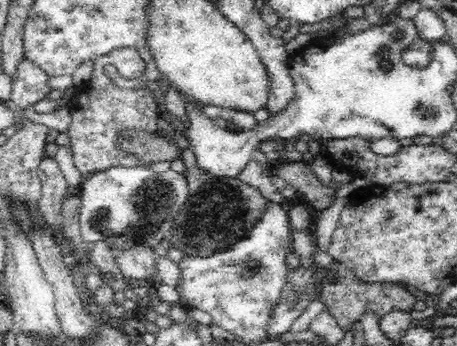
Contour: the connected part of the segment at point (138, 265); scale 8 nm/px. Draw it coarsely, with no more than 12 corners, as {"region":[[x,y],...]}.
{"region":[[143,244],[117,252],[119,277],[153,281],[160,257]]}

